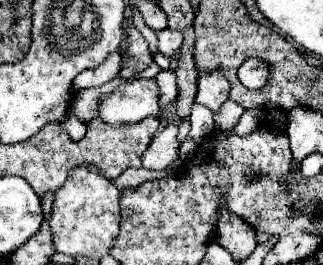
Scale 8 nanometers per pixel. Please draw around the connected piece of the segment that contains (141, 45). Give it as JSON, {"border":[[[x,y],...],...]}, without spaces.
{"border":[[[130,16],[124,18],[122,30],[128,36],[128,40],[126,40],[126,48],[122,50],[122,70],[120,70],[120,76],[122,78],[134,78],[138,72],[142,72],[144,68],[150,66],[152,54],[148,50],[148,42],[140,34],[140,30],[134,26]]]}

